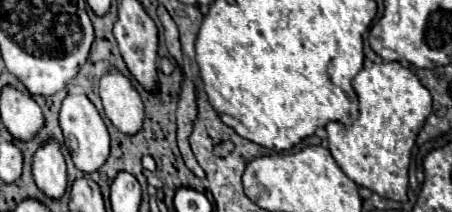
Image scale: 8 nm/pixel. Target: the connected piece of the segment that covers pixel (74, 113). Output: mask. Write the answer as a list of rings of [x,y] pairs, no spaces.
[[[70,93],[60,109],[60,127],[62,127],[62,135],[64,135],[64,143],[70,149],[74,167],[82,173],[94,173],[98,171],[110,153],[110,137],[106,131],[106,125],[100,117],[100,113],[96,111],[96,107],[92,105],[92,101],[84,95],[84,93]]]

